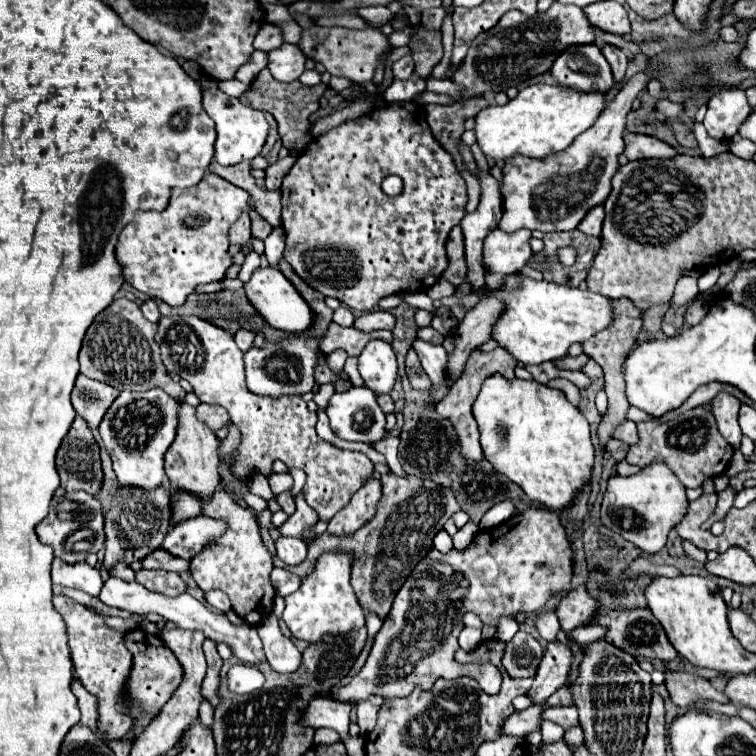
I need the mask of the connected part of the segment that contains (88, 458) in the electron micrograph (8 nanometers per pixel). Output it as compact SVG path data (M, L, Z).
M81 416L75 418L67 436L63 438L63 444L57 452L57 470L61 476L61 486L67 492L85 490L95 496L101 488L103 472L99 446Z

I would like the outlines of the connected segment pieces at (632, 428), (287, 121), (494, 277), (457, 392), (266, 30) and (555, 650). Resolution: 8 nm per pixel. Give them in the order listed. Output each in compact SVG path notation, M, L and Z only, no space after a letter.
M621 422L621 424L613 430L611 438L617 438L617 440L621 440L621 442L625 442L625 444L635 444L635 442L639 440L639 438L637 438L637 424L635 424L635 422Z
M261 70L259 76L247 86L245 94L239 98L243 104L251 106L251 108L257 108L257 110L263 110L263 112L269 112L273 114L273 118L277 120L277 126L279 126L279 136L281 136L281 142L287 150L291 148L297 148L297 150L303 150L307 144L309 144L309 128L307 128L307 118L319 108L319 98L323 96L323 92L327 90L325 84L317 84L313 88L307 88L303 86L299 80L297 82L289 82L289 84L279 84L277 80L273 80L269 76L269 70Z
M497 228L487 236L483 260L487 270L487 288L497 290L509 274L519 272L527 264L533 254L529 240L529 230L517 230L507 234Z
M497 348L489 354L485 352L473 352L471 354L471 362L467 362L465 366L465 372L461 374L461 378L453 384L453 388L449 390L449 396L445 396L443 400L443 408L441 408L441 418L447 418L457 436L459 436L459 446L461 446L461 456L465 460L473 460L473 462L481 462L483 460L483 450L481 450L481 444L479 444L479 430L477 430L477 424L473 420L473 414L471 414L471 406L473 406L473 400L477 398L477 392L483 384L485 378L493 376L493 374L501 374L503 378L507 380L513 380L515 378L515 368L517 368L517 360L513 360L505 350Z
M265 24L261 26L257 38L255 38L255 48L257 50L265 50L270 52L273 49L279 48L283 44L283 36L281 36L281 28L275 24Z
M561 642L547 644L543 660L533 678L533 686L527 692L533 704L545 702L551 694L557 692L557 688L561 688L561 684L567 682L571 660L573 660L573 654L567 646L563 646Z

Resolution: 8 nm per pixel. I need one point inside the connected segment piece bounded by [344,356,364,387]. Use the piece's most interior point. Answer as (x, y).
(350, 367)

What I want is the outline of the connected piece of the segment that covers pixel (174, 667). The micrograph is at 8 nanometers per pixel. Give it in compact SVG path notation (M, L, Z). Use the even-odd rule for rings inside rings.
M133 630L125 636L125 642L129 652L133 654L133 670L127 682L127 696L129 696L131 714L135 718L135 728L133 728L135 736L141 734L143 728L149 724L153 712L161 710L163 704L173 696L173 692L183 680L183 668L175 658L175 654L169 650L169 646L155 634L149 634L145 630Z

